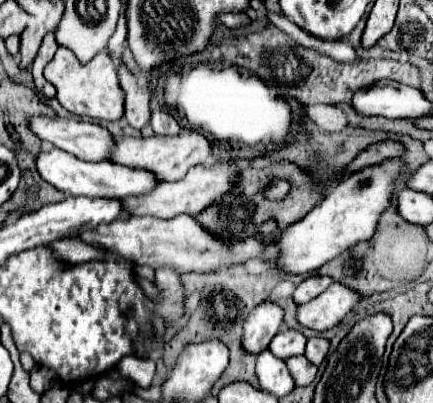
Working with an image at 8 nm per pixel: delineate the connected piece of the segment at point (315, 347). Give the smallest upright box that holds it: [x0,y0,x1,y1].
[305,338,329,366]

